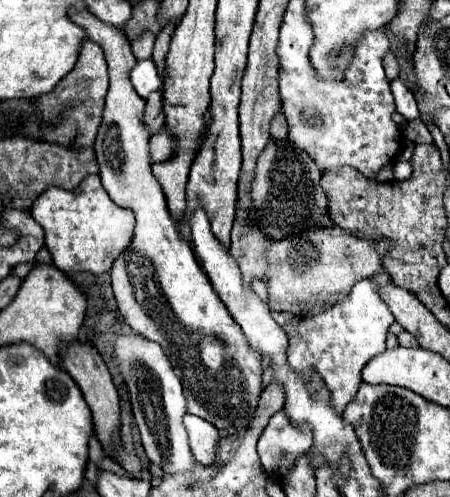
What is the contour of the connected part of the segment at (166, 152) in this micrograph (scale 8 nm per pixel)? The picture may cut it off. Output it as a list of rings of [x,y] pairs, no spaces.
[[[162,128],[158,134],[150,138],[150,160],[152,162],[162,162],[168,160],[176,150],[176,142],[170,138],[166,128]]]

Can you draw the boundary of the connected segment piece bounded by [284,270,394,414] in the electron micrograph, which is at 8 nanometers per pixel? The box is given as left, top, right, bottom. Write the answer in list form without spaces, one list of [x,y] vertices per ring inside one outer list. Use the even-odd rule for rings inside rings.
[[[380,270],[374,278],[364,278],[356,282],[352,292],[330,310],[312,318],[304,318],[300,322],[290,322],[284,328],[289,338],[289,365],[299,372],[300,376],[306,376],[306,380],[310,380],[310,376],[316,372],[328,388],[330,404],[338,414],[344,412],[346,404],[358,392],[364,364],[372,356],[386,350],[386,332],[394,322],[392,312],[380,296],[380,290],[386,284],[392,284],[392,278],[386,270]]]

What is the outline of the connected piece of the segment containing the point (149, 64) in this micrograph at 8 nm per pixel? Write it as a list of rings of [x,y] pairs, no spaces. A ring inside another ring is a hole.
[[[148,58],[148,60],[140,60],[134,70],[132,70],[132,84],[134,84],[134,90],[148,98],[150,92],[162,88],[162,78],[158,76],[156,72],[156,64]]]

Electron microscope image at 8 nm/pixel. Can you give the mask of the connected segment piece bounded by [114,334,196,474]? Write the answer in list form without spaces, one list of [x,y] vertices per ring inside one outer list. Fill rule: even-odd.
[[[134,334],[134,336],[118,336],[114,354],[120,364],[124,382],[128,384],[130,390],[132,412],[148,460],[152,464],[158,464],[164,470],[164,474],[192,470],[196,460],[192,456],[188,434],[182,422],[182,418],[186,416],[186,396],[182,392],[180,378],[170,368],[170,362],[166,360],[162,348],[158,348],[158,344],[154,344],[152,340]]]

